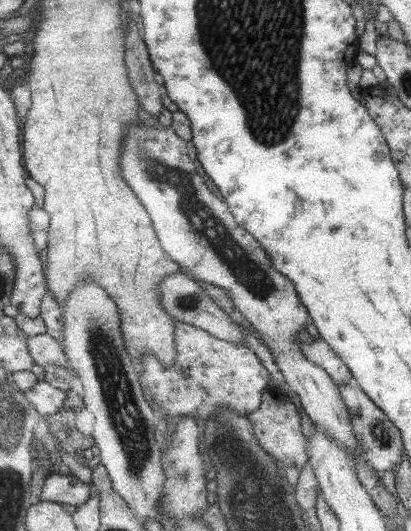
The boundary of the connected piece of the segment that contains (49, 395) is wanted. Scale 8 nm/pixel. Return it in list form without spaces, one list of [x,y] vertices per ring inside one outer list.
[[[45,380],[38,382],[32,389],[25,392],[25,396],[45,419],[60,412],[68,401],[68,392],[50,385]]]

